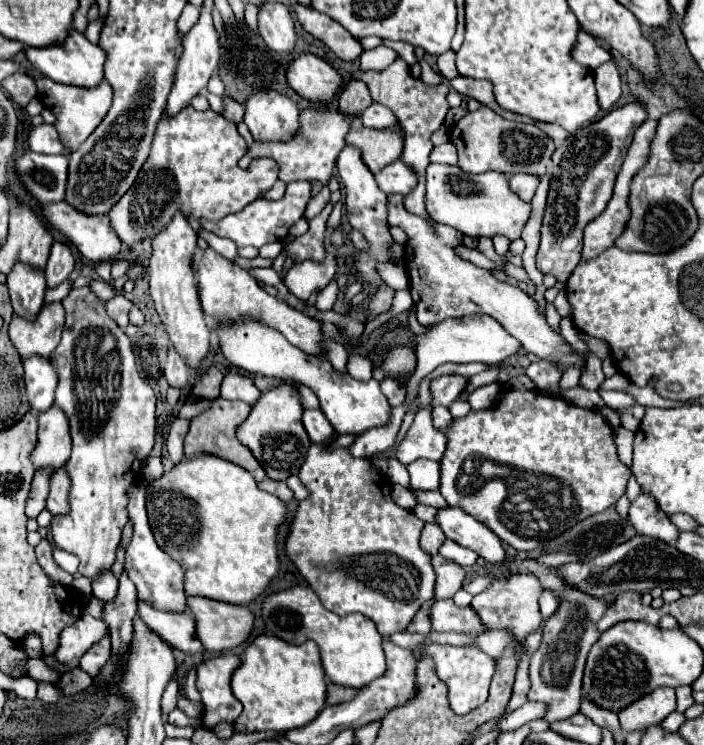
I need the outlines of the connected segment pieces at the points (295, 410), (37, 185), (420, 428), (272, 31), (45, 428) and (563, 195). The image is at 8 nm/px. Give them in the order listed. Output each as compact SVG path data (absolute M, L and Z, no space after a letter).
M282 382L276 388L262 392L262 396L252 404L250 416L236 428L236 436L244 442L256 460L266 470L266 476L272 480L286 480L300 470L300 464L306 458L310 448L310 438L302 426L302 404L298 386L294 382Z
M24 152L14 160L16 176L26 192L38 202L64 200L64 180L68 170L68 156Z
M424 406L418 410L408 434L400 442L396 450L396 458L402 464L410 464L412 460L418 460L418 458L440 460L444 456L446 444L448 444L448 438L444 436L444 432L432 426L430 408Z
M264 4L258 12L258 26L266 46L272 52L290 54L294 50L294 20L284 4Z
M50 408L38 416L38 442L30 452L30 460L36 470L60 470L70 456L70 432L64 412Z
M642 102L624 104L586 128L576 130L552 154L552 180L536 254L536 266L542 274L554 274L560 282L566 282L580 262L582 230L606 208L612 196L614 178L622 166L624 144L630 142L630 136L646 116Z

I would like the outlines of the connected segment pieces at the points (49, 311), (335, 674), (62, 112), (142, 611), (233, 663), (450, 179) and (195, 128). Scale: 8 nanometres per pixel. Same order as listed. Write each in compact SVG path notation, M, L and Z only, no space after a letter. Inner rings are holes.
M54 302L42 308L36 322L12 316L8 334L22 360L28 360L32 356L42 356L48 360L60 342L62 328L64 328L64 310L60 302Z
M296 584L288 590L280 590L266 596L260 614L266 624L266 630L290 644L302 644L306 640L314 640L320 648L322 666L330 682L360 688L370 684L386 670L382 636L376 632L372 620L368 620L364 614L348 614L340 618L338 614L326 610L320 604L316 592L310 586Z
M42 78L36 82L38 86L38 96L46 100L46 108L56 116L56 130L60 134L60 142L68 152L76 152L80 144L96 130L96 126L104 120L110 104L112 104L112 86L108 80L102 80L94 88L82 88L82 86L68 86L68 84L58 84L48 78Z
M142 600L136 602L136 610L138 610L138 616L142 618L142 622L146 622L152 630L156 630L166 642L170 642L178 650L188 652L188 654L196 654L196 652L204 650L204 646L196 638L192 614L164 612Z
M222 654L196 666L196 688L208 708L208 716L204 718L208 728L220 722L236 722L242 712L242 704L230 690L230 676L238 664L240 658L236 654Z
M428 164L426 168L426 210L438 222L456 228L470 238L494 238L506 236L510 240L520 238L526 226L532 204L524 202L518 194L510 190L508 176L500 172L466 174L458 166L448 164Z
M192 106L182 108L174 116L162 116L162 120L156 126L152 148L148 154L148 160L140 168L140 174L132 188L122 196L122 200L108 212L110 226L118 234L118 238L132 250L134 244L158 236L174 218L176 212L180 212L184 218L196 218L196 220L220 220L232 212L238 212L246 204L254 202L264 190L268 190L278 180L278 168L274 160L258 158L252 160L250 170L242 170L238 166L238 160L246 154L246 142L240 136L236 124L222 114L216 114L212 110L194 110Z

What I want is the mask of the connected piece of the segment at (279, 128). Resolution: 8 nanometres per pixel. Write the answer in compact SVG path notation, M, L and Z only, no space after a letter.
M276 92L254 94L246 102L244 122L258 142L284 142L298 132L296 104Z

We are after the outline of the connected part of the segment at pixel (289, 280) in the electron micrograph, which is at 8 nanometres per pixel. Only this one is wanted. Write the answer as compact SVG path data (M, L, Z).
M328 254L318 264L312 260L294 264L288 270L284 284L294 296L298 296L300 300L308 300L314 290L322 290L328 286L328 282L334 278L334 272L336 272L336 260L334 256Z

